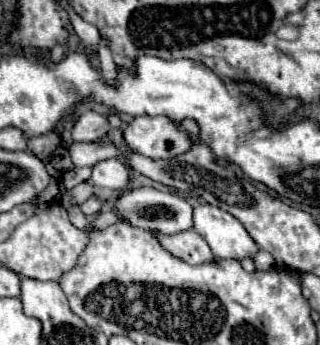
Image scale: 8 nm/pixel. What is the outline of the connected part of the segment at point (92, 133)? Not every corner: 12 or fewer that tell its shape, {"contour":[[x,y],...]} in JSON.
{"contour":[[84,111],[72,125],[74,141],[96,141],[108,133],[104,115]]}

